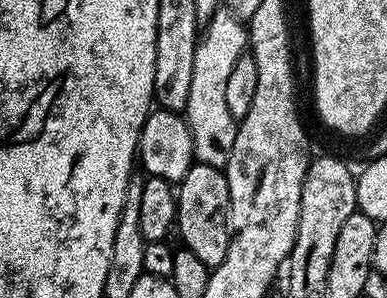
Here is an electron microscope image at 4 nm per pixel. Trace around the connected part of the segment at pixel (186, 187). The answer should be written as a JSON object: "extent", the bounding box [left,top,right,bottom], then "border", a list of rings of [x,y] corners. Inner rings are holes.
{"extent":[175,163,232,267],"border":[[[194,163],[190,171],[186,171],[186,175],[178,182],[175,228],[178,233],[180,229],[180,237],[184,240],[181,241],[183,248],[194,251],[194,255],[198,255],[202,263],[214,267],[226,259],[226,251],[232,234],[230,232],[230,187],[228,186],[228,174],[224,169]]]}

